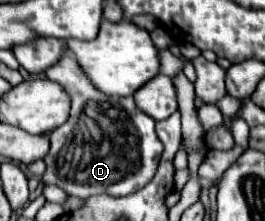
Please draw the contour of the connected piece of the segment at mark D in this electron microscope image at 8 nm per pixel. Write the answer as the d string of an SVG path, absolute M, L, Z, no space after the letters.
M63 56L63 60L45 74L49 80L61 84L71 94L71 116L61 128L49 134L51 150L45 156L47 172L43 174L43 184L55 184L77 198L87 198L93 194L125 196L143 188L153 178L163 152L163 144L155 134L155 120L137 108L133 96L107 96L97 92L79 62L71 56Z

